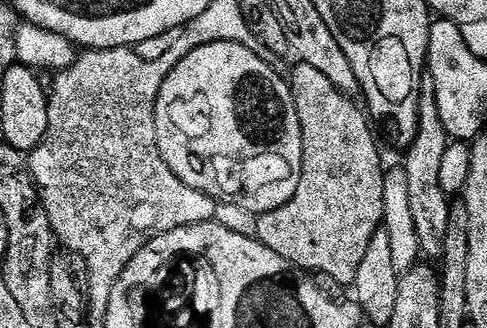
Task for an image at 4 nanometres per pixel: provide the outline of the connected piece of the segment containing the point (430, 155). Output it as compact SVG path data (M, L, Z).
M427 87L419 95L419 130L411 145L406 146L407 162L402 162L402 169L408 176L409 206L416 223L417 239L420 250L435 259L442 258L445 231L449 231L449 211L451 201L441 189L441 159L449 144L445 127L441 123L441 115L437 111L437 95L435 90Z

